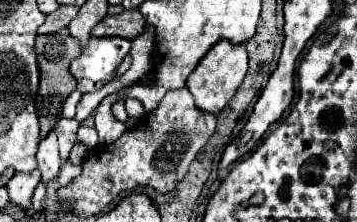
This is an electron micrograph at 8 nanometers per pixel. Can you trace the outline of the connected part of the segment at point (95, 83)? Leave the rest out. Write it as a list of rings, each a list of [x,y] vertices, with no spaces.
[[[91,38],[81,56],[71,62],[79,92],[97,92],[115,78],[115,70],[131,50],[127,38]]]

